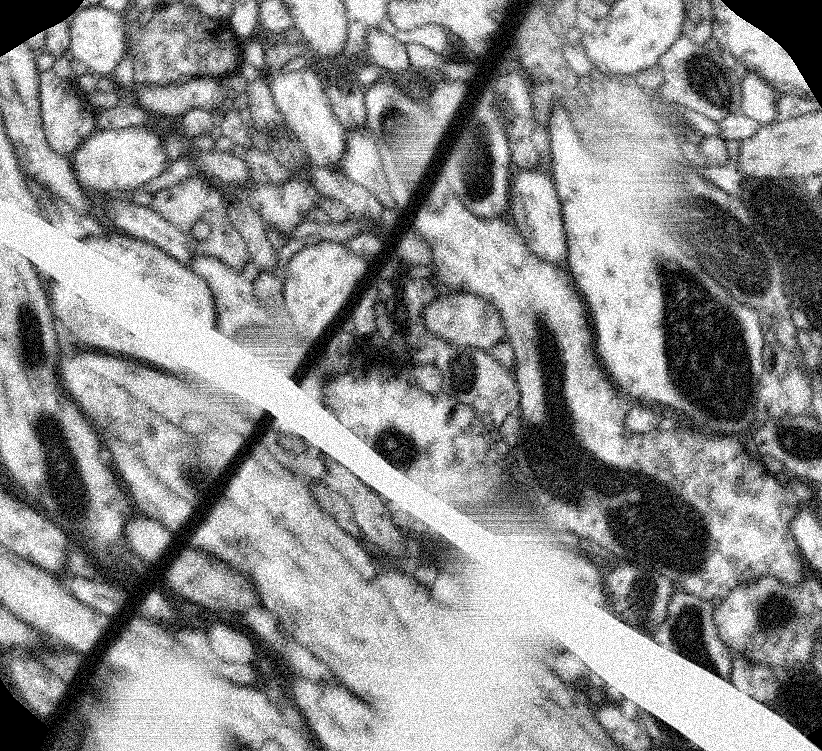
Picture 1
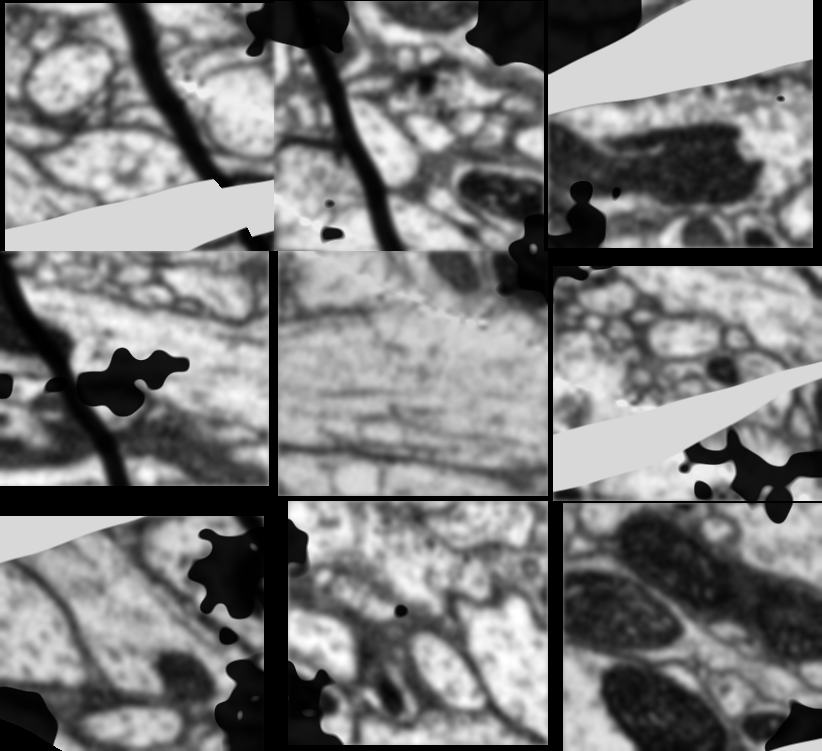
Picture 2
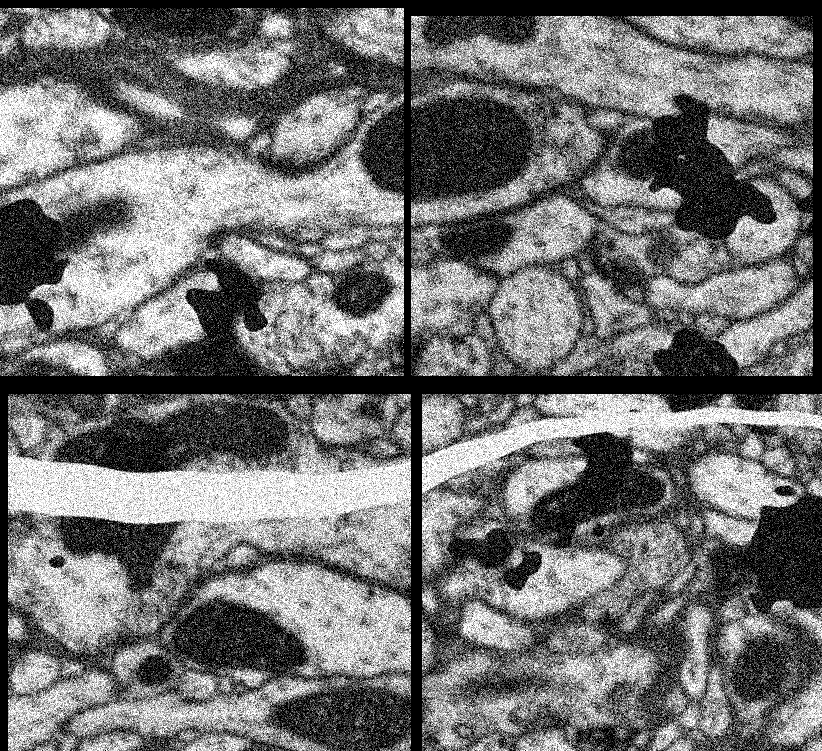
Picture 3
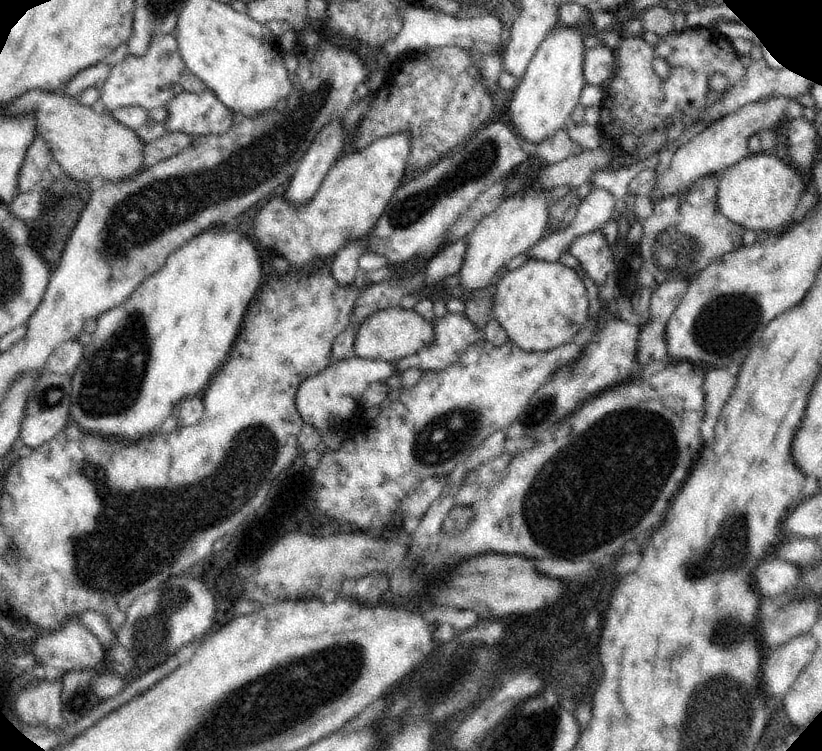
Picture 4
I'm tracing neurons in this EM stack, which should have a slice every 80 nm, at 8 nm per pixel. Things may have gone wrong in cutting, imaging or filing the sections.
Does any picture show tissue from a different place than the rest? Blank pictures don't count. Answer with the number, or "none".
none

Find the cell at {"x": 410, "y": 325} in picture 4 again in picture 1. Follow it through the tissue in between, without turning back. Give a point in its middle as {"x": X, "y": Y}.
{"x": 471, "y": 319}

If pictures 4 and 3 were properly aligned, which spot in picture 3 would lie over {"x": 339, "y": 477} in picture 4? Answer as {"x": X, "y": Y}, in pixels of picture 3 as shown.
{"x": 278, "y": 344}

